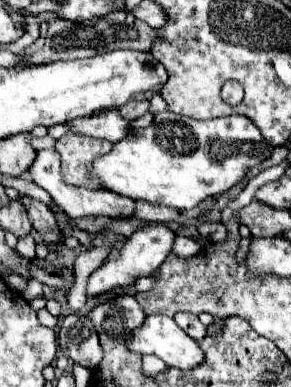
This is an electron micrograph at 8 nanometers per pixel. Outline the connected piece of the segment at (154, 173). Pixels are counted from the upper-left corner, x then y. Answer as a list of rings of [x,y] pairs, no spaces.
[[[159,112],[153,116],[153,122],[147,128],[131,130],[123,140],[113,144],[113,150],[109,154],[95,160],[93,176],[99,178],[107,190],[123,194],[127,198],[165,204],[175,210],[191,210],[201,200],[227,192],[247,174],[247,170],[267,160],[271,152],[273,152],[273,146],[263,140],[261,132],[245,116],[225,116],[225,118],[199,122],[187,116]]]

